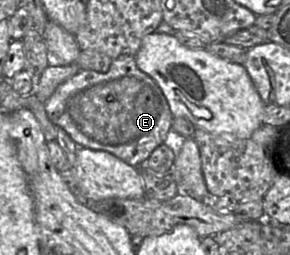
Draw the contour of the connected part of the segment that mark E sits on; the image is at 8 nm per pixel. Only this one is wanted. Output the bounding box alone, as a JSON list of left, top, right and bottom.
[44,55,174,167]

